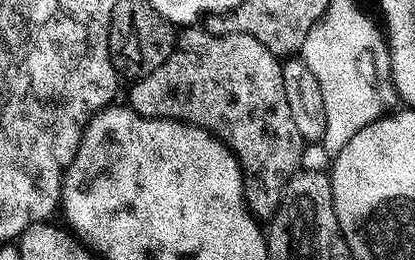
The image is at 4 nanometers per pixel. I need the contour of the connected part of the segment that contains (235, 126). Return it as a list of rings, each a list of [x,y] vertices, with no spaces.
[[[186,26],[177,33],[172,54],[152,74],[133,81],[129,107],[153,120],[181,120],[210,132],[227,145],[242,168],[246,208],[259,222],[269,222],[280,206],[286,183],[299,171],[304,141],[288,110],[284,94],[282,60],[248,34],[217,36],[202,26]]]

